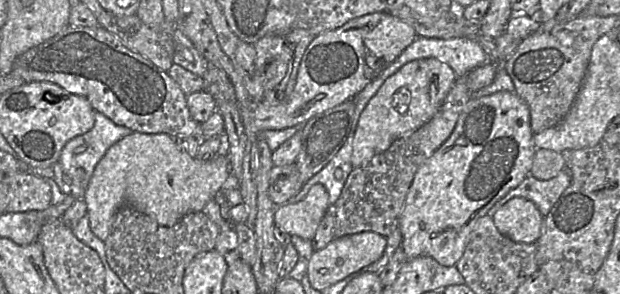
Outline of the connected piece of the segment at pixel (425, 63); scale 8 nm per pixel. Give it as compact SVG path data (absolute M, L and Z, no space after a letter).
M436 58L406 63L390 76L361 112L353 136L354 168L386 151L392 143L427 123L438 112L456 79L452 68Z

